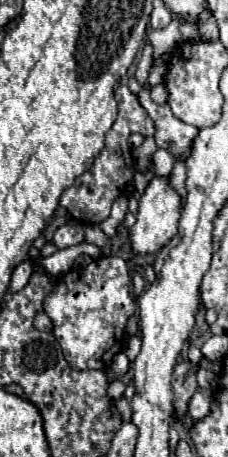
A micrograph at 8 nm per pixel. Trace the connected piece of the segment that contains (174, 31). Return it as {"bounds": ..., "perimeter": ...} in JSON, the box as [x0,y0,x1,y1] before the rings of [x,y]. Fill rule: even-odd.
{"bounds":[148,16,184,60],"perimeter":[[[174,16],[172,22],[170,22],[170,26],[166,26],[164,30],[160,30],[160,32],[150,30],[148,32],[148,40],[150,40],[152,50],[154,50],[154,54],[152,54],[154,60],[158,60],[164,52],[172,52],[176,46],[180,46],[184,42],[182,34],[178,32],[180,20],[182,20],[182,16]]]}

